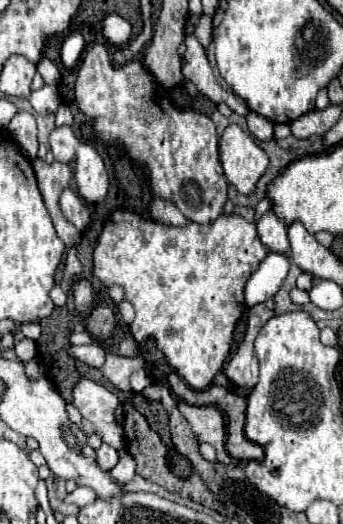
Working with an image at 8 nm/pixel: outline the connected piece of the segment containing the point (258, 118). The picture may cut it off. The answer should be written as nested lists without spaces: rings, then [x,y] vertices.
[[[250,111],[246,119],[248,119],[248,129],[256,139],[260,139],[260,141],[274,139],[274,125],[266,117]]]

